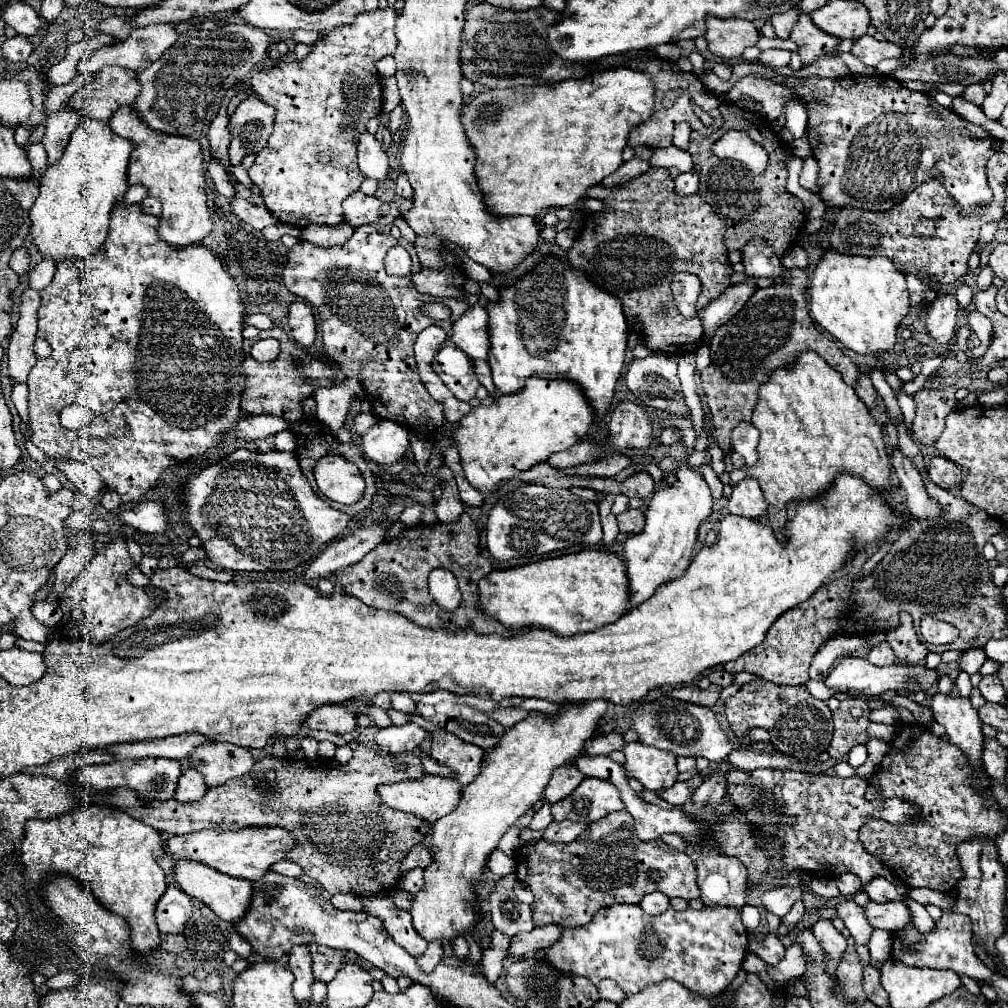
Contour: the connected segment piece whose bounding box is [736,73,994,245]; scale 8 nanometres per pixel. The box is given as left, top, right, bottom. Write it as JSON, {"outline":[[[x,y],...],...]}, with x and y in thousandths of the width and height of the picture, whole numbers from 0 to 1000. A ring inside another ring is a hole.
{"outline":[[[744,72],[730,82],[730,90],[734,96],[744,96],[752,100],[758,108],[758,116],[762,120],[770,120],[778,114],[780,100],[792,98],[802,110],[802,138],[806,146],[806,156],[812,160],[812,193],[819,203],[817,223],[810,233],[810,243],[815,243],[817,235],[821,233],[821,223],[825,221],[823,209],[835,205],[851,205],[863,209],[881,209],[889,201],[893,201],[901,191],[905,191],[913,182],[923,178],[935,178],[942,193],[950,199],[954,207],[968,207],[984,197],[984,189],[980,186],[980,178],[976,172],[976,164],[986,150],[982,144],[986,138],[978,128],[966,124],[944,108],[925,108],[925,98],[917,92],[899,88],[893,80],[883,74],[873,76],[855,76],[855,74],[841,74],[833,78],[813,78],[813,76],[776,76],[774,82],[768,78]]]}

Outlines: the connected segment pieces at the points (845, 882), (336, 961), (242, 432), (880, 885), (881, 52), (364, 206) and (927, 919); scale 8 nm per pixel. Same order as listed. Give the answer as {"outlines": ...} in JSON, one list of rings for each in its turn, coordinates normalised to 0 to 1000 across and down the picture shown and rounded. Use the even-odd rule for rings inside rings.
{"outlines":[[[[836,866],[829,870],[828,877],[835,888],[847,888],[856,881],[856,878],[850,868],[847,866]]],[[[308,936],[308,945],[310,945],[310,955],[312,955],[312,969],[313,973],[327,975],[329,969],[335,965],[335,959],[347,953],[345,943],[333,943],[315,936]]],[[[244,412],[236,418],[234,432],[244,438],[254,438],[254,436],[270,434],[272,430],[284,426],[288,426],[288,420],[284,420],[282,416],[270,412]]],[[[871,870],[871,872],[865,872],[857,884],[861,886],[861,890],[869,896],[879,896],[879,894],[891,894],[895,892],[895,888],[899,886],[899,880],[887,880],[887,876]]],[[[857,35],[855,39],[849,39],[847,41],[843,53],[849,55],[857,64],[869,66],[869,63],[875,61],[875,59],[883,59],[883,57],[895,55],[895,47],[887,47],[887,43],[869,41],[867,37]]],[[[349,191],[339,199],[341,205],[341,217],[349,225],[365,223],[378,216],[378,204],[380,200],[372,195],[363,195],[361,191]]],[[[900,888],[897,890],[897,893],[905,905],[906,914],[909,921],[915,926],[921,926],[926,923],[928,914],[923,910],[919,904],[919,901]]]]}

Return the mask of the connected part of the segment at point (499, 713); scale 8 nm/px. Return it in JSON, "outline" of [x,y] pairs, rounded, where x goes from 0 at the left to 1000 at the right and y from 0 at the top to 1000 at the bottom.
{"outline":[[[504,701],[504,703],[492,703],[492,705],[488,705],[486,711],[494,713],[494,717],[498,717],[500,721],[508,721],[510,717],[516,717],[518,713],[526,711],[526,705],[514,703],[514,701]]]}

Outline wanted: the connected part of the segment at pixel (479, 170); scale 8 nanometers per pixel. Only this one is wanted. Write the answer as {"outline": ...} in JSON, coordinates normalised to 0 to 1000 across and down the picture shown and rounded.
{"outline":[[[613,66],[548,84],[482,88],[458,106],[460,132],[472,152],[472,180],[482,209],[492,215],[534,215],[544,205],[565,205],[581,193],[581,188],[607,174],[617,162],[617,148],[627,126],[649,110],[649,82],[641,72]]]}

